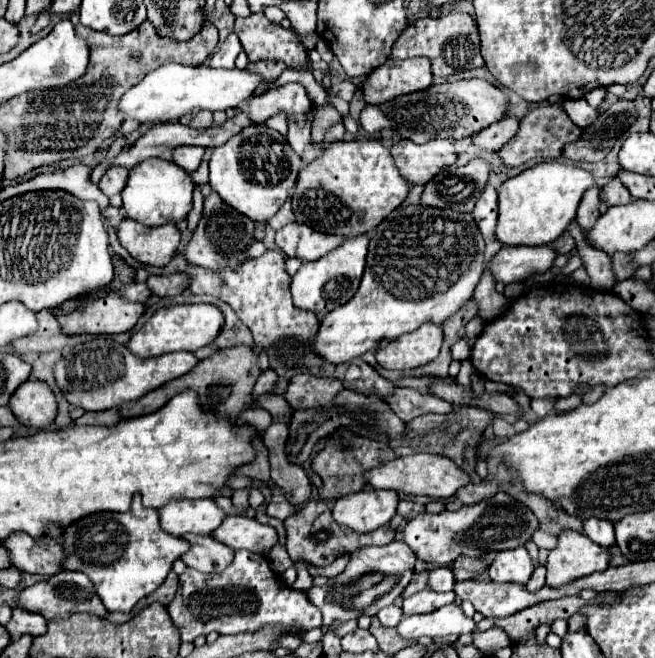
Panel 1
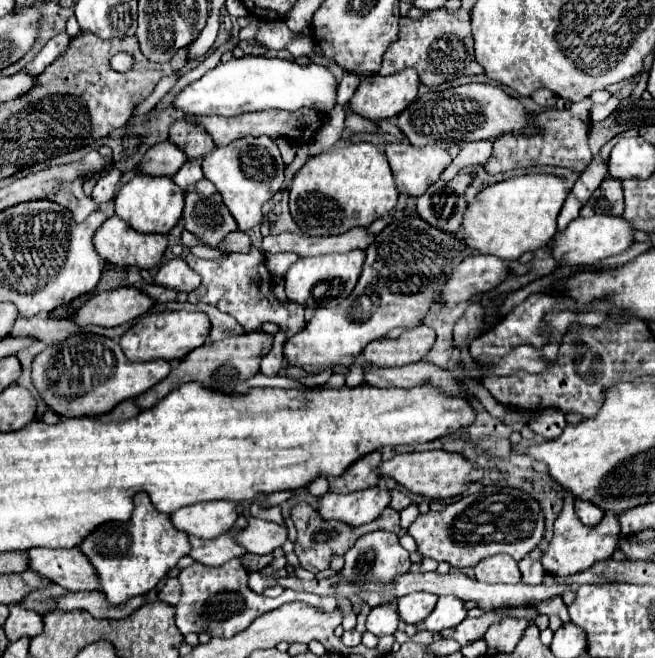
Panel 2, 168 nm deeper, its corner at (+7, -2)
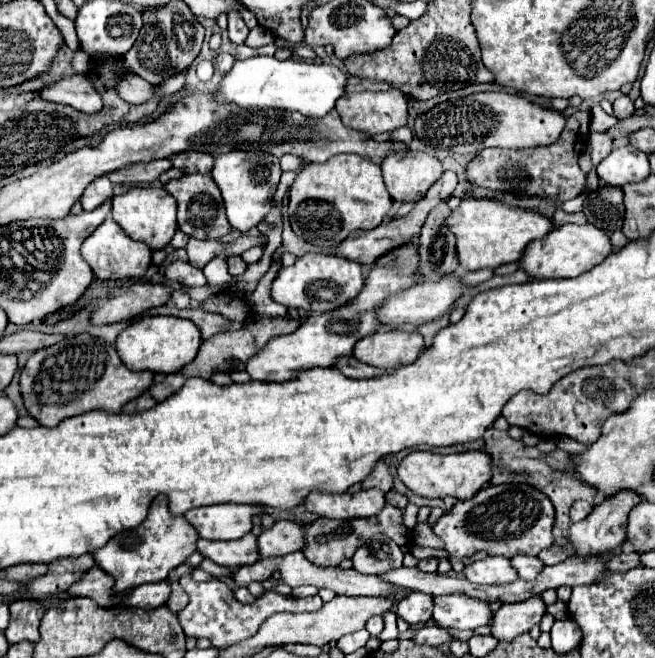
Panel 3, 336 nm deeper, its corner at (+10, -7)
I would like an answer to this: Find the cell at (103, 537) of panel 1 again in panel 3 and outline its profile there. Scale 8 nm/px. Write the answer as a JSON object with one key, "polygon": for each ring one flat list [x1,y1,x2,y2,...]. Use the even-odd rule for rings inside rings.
{"polygon":[[159,494,153,500,145,522,109,540,101,550,95,552,95,560,101,570,115,578,115,590,123,592,147,582,165,580,175,566,183,564,197,550,197,540,197,530,185,520,185,516,173,516,167,506,167,496]]}

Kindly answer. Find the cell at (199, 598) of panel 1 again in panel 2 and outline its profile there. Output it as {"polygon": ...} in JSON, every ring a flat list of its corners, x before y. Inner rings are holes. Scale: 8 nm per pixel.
{"polygon":[[240,557,230,559,222,567,204,567,200,563,192,563,190,567,180,571,178,581,182,585,182,595,176,605,176,627,180,629,182,635,210,633,212,637,232,637,232,635,244,631,256,617,260,617,268,611,274,611,276,607,290,603,290,601,302,601,320,611,334,611,338,605,334,597,320,597,320,595,300,593,300,591,292,591,292,589,286,589,276,599,254,593,248,587,248,571,244,569]]}

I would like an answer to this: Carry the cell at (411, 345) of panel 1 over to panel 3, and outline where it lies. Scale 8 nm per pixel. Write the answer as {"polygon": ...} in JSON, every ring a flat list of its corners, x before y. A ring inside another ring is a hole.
{"polygon":[[377,330,357,342,353,356,365,364,383,370,395,370,411,364,423,350,423,336,419,332]]}

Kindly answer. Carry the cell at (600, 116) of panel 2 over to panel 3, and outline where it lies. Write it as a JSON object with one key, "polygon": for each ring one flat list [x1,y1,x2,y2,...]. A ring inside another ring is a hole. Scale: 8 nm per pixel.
{"polygon":[[619,96,615,102,613,102,613,110,615,110,615,116,617,118,627,118,635,112,633,108,633,102,629,100,629,96]]}

